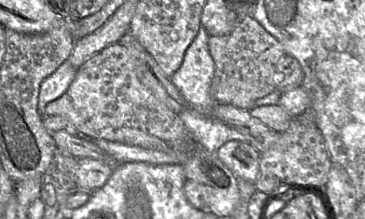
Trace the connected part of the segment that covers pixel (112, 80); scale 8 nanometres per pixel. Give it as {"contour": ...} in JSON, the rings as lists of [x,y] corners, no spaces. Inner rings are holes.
{"contour":[[[121,43],[104,48],[78,68],[68,90],[47,104],[42,117],[53,115],[68,119],[66,132],[86,138],[101,138],[163,152],[185,152],[189,156],[201,147],[179,113],[169,109],[141,83],[136,60]]]}

